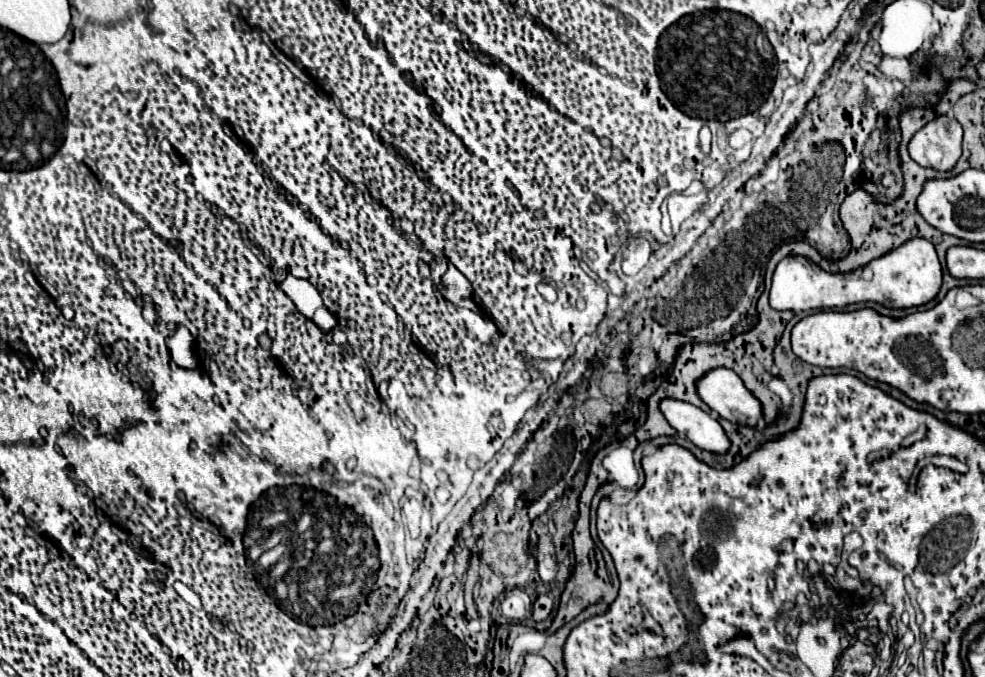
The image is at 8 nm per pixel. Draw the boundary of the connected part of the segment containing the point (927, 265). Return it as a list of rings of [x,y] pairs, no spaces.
[[[906,241],[892,253],[874,259],[864,269],[852,273],[826,273],[806,257],[786,257],[774,271],[774,287],[770,289],[770,305],[778,311],[810,311],[810,309],[840,309],[852,303],[874,301],[894,309],[920,307],[932,301],[942,285],[942,269],[930,241]]]

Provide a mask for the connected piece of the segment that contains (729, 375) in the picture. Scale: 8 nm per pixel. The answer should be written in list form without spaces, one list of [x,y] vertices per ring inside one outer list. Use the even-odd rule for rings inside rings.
[[[714,369],[706,373],[696,387],[712,411],[736,425],[756,427],[762,419],[762,403],[732,369]]]

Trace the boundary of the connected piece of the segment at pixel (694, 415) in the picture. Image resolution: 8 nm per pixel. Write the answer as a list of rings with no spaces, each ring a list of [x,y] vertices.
[[[664,399],[660,403],[660,409],[668,419],[668,423],[678,433],[686,435],[686,439],[690,439],[696,447],[718,455],[724,455],[730,451],[732,443],[726,431],[712,415],[704,413],[694,405],[688,405],[684,401],[672,401],[672,399]]]

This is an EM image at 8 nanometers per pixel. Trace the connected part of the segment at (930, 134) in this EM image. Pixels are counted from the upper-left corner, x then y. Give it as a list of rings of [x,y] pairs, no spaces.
[[[948,115],[936,117],[922,127],[908,145],[910,157],[928,169],[952,171],[962,155],[962,129],[956,119]]]

